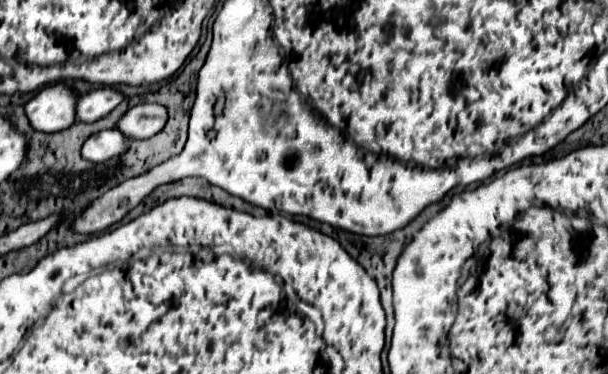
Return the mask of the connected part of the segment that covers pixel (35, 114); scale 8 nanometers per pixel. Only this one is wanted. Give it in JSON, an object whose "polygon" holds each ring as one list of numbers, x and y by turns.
{"polygon":[[68,82,50,84,26,104,26,116,34,130,60,132,76,122,74,104,78,104,78,100,78,90,74,90]]}

